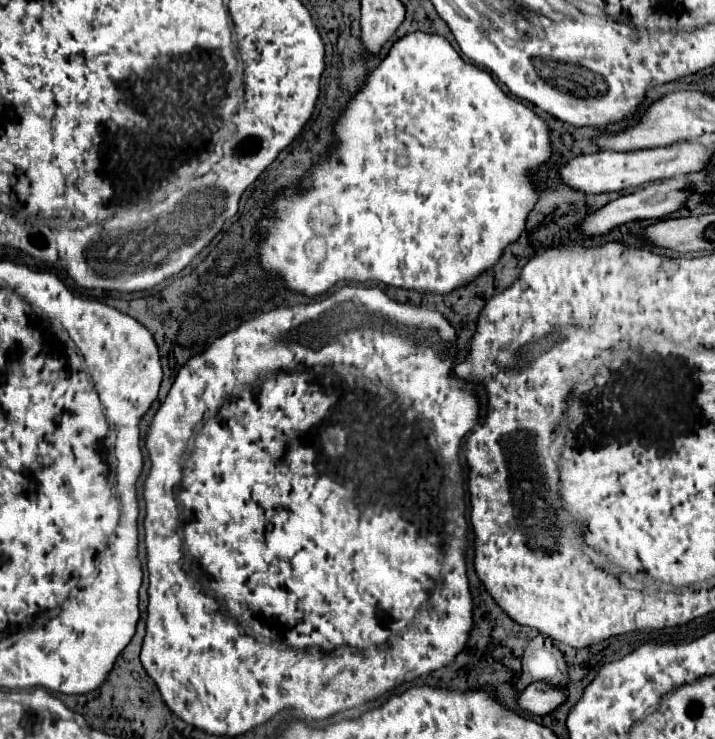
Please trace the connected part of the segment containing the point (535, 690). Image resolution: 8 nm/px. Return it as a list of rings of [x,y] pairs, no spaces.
[[[534,682],[530,684],[520,696],[518,696],[518,706],[522,710],[526,710],[528,714],[536,714],[536,716],[544,716],[552,710],[556,710],[562,702],[564,702],[564,694],[544,682]]]

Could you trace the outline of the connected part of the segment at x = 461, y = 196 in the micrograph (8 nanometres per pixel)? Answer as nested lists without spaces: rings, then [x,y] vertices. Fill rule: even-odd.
[[[424,32],[406,34],[404,38],[392,44],[390,52],[384,56],[384,60],[368,78],[368,82],[350,102],[348,110],[344,112],[344,116],[336,126],[336,132],[340,138],[338,152],[328,162],[314,166],[312,172],[302,180],[304,194],[298,196],[298,192],[302,190],[284,188],[280,192],[280,198],[276,200],[276,216],[268,216],[262,222],[264,240],[258,248],[260,264],[266,270],[270,268],[274,272],[280,272],[290,290],[306,296],[320,296],[340,280],[354,280],[354,282],[378,280],[388,286],[412,288],[418,292],[438,292],[438,294],[448,294],[456,286],[468,284],[480,272],[492,268],[498,262],[502,250],[522,234],[526,216],[534,208],[534,202],[538,198],[534,186],[528,182],[528,172],[538,168],[542,162],[550,158],[548,126],[520,100],[502,92],[500,86],[490,78],[489,72],[462,60],[460,54],[450,46],[450,42],[444,36],[424,34]]]

